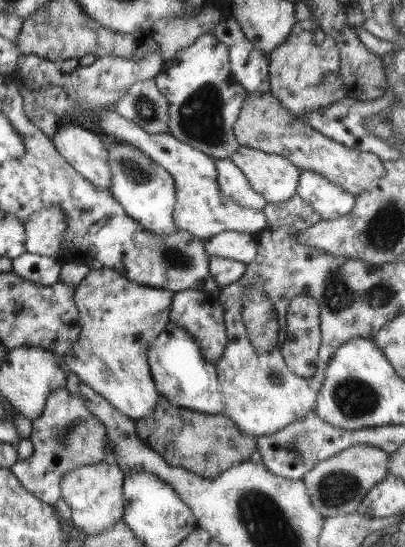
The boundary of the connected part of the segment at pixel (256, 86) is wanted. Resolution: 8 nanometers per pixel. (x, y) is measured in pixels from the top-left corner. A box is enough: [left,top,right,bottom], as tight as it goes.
[213,18,270,93]

